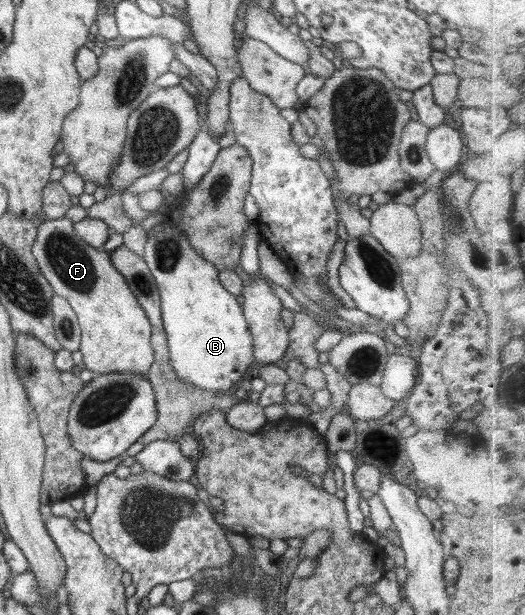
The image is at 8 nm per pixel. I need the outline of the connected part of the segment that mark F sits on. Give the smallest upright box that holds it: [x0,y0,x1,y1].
[31,216,154,376]

